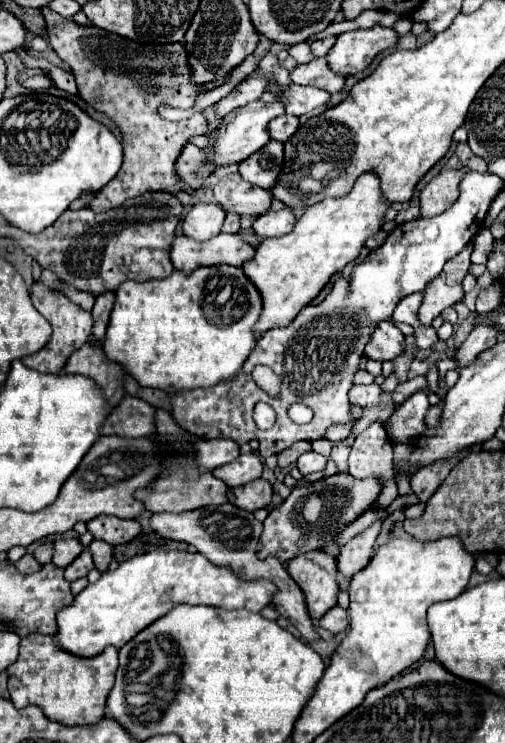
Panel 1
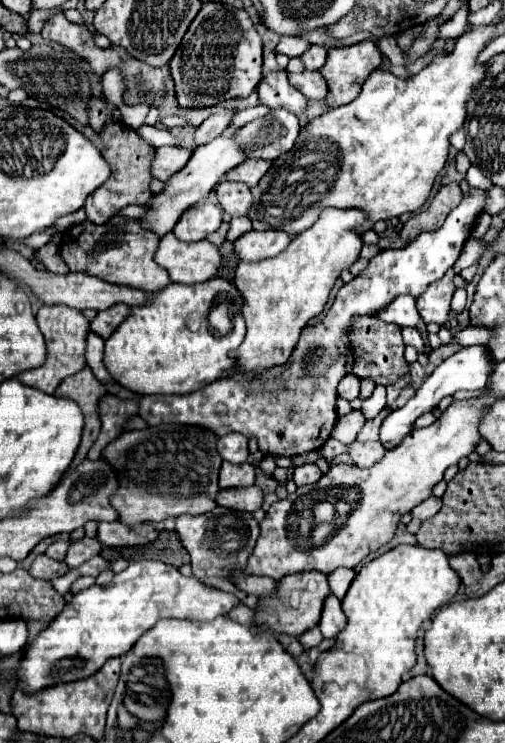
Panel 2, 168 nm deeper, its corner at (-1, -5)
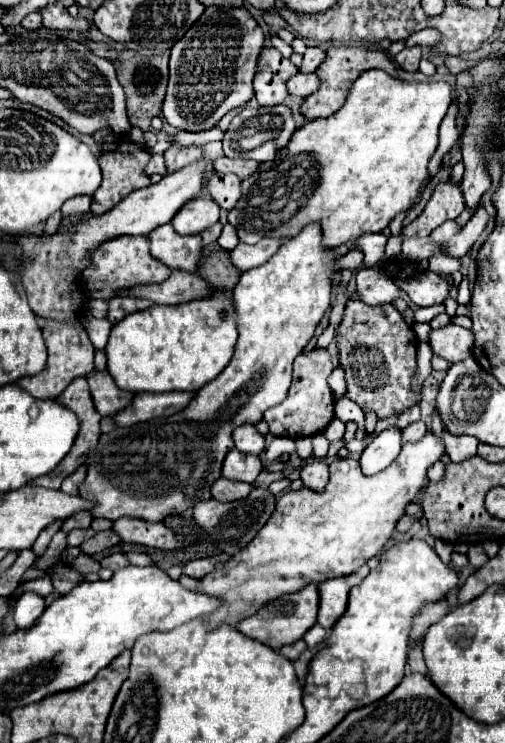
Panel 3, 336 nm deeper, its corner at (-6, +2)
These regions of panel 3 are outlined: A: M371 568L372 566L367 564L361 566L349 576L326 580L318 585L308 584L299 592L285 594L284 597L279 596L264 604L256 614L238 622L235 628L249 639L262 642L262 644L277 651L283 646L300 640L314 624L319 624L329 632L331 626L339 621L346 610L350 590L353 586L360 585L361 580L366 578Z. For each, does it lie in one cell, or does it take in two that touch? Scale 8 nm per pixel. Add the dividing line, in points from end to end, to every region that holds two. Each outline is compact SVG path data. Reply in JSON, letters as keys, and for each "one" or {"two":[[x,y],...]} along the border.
{"A":{"two":[[317,585],[317,604],[317,623]]}}

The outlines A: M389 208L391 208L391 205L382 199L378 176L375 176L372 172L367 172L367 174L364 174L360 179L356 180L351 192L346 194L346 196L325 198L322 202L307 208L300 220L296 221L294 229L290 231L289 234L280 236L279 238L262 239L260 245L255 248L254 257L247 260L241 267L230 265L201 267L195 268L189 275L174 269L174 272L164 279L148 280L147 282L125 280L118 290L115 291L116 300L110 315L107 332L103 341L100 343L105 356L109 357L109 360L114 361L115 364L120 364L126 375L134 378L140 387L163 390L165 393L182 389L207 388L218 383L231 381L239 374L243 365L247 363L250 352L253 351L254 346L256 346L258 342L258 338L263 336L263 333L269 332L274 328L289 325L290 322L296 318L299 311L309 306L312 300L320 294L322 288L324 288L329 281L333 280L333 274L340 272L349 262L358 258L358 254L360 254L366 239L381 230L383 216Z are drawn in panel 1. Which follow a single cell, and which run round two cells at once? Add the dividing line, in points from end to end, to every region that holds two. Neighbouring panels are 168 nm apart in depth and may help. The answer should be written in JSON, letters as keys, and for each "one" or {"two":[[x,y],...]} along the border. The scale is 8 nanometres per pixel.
{"A":{"two":[[241,267],[244,274],[260,294],[261,312],[252,327],[252,331],[258,337]]}}

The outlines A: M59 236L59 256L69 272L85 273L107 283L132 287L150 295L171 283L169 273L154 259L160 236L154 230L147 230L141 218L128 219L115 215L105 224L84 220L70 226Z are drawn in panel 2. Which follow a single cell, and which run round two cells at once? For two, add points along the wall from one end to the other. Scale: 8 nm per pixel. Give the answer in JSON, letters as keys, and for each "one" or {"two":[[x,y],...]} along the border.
{"A":"one"}

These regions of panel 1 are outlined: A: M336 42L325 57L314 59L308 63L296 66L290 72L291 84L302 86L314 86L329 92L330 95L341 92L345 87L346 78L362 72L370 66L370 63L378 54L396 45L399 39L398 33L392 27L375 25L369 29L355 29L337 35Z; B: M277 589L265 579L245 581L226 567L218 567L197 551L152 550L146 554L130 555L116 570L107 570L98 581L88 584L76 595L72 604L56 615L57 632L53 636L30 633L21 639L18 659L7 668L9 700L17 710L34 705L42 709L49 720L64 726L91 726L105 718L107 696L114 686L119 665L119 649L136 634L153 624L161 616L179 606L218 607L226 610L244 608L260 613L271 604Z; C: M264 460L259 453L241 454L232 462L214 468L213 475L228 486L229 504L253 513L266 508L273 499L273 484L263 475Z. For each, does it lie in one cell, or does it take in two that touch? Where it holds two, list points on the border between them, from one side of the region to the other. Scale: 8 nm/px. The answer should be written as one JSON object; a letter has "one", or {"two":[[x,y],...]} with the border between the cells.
{"A":{"two":[[325,57],[327,65],[336,74],[345,78]]},"B":{"two":[[53,637],[62,649],[80,657],[96,655],[107,645],[113,645],[118,649]]},"C":{"two":[[261,477],[254,478],[249,482],[229,489]]}}

